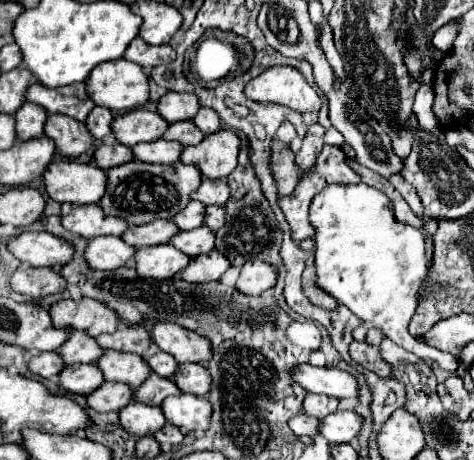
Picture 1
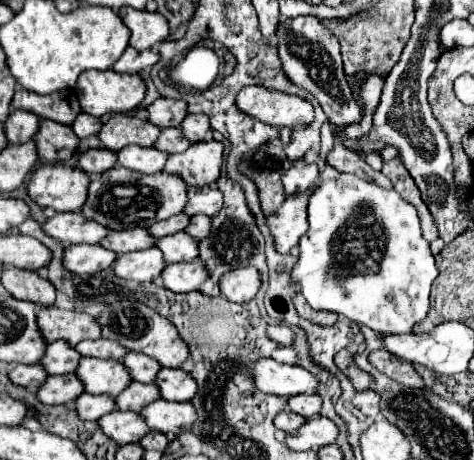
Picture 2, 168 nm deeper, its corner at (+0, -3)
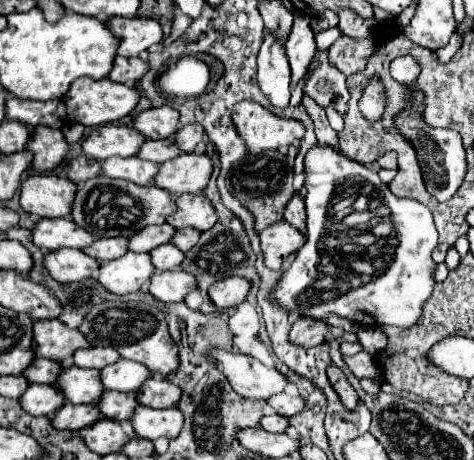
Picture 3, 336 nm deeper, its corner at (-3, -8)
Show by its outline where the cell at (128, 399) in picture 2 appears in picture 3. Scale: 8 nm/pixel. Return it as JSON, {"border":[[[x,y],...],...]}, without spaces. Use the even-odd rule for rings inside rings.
{"border":[[[107,390],[101,394],[97,408],[101,412],[101,416],[109,418],[109,420],[131,420],[133,416],[133,408],[137,406],[135,400],[135,392],[113,392]]]}

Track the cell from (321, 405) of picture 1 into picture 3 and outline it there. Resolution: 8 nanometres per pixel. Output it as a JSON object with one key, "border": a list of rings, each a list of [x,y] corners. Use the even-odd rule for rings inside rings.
{"border":[[[281,392],[277,396],[271,396],[267,400],[267,406],[271,412],[281,414],[281,416],[293,416],[297,412],[301,412],[301,408],[305,406],[305,402],[301,402],[301,396],[295,392]]]}

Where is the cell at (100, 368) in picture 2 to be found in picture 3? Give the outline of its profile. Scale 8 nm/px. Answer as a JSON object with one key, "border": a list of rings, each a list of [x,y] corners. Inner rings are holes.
{"border":[[[77,366],[63,368],[55,386],[71,404],[95,404],[103,390],[99,370],[85,370]]]}

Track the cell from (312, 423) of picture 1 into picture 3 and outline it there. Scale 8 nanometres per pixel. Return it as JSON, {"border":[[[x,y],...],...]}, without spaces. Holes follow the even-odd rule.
{"border":[[[265,414],[261,420],[259,420],[259,426],[267,432],[285,432],[285,428],[289,426],[287,418],[279,416],[279,414]]]}

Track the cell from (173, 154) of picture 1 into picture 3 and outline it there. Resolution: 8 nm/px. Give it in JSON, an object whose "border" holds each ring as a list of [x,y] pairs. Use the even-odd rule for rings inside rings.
{"border":[[[109,158],[105,162],[101,162],[101,170],[105,176],[109,178],[121,178],[139,186],[149,186],[153,180],[153,174],[157,172],[159,164],[153,162],[145,162],[145,160],[137,160],[133,158]]]}

